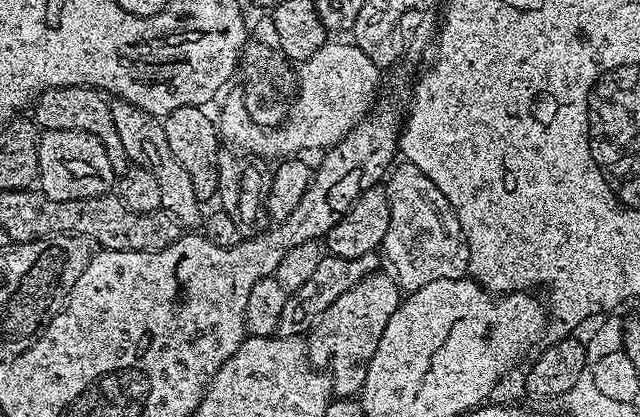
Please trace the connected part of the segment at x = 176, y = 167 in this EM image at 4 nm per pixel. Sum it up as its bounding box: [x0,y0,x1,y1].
[109,99,202,227]

